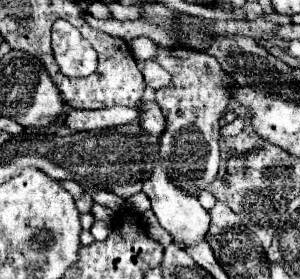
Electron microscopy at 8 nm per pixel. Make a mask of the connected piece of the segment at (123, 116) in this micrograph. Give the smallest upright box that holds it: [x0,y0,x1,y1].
[66,106,142,130]

